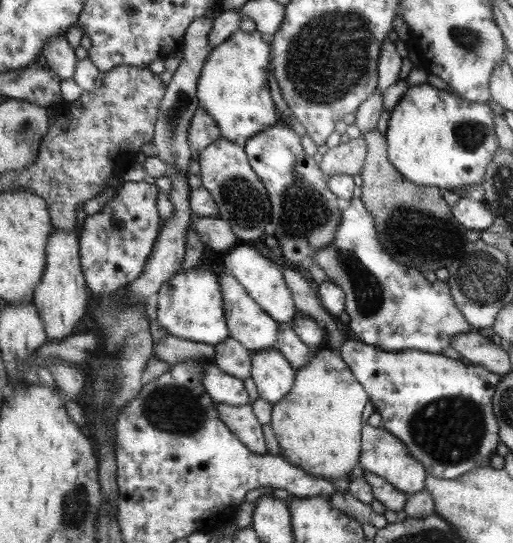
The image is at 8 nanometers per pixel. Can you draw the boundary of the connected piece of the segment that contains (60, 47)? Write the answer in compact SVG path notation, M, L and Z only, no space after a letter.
M53 36L49 39L49 42L45 43L42 55L48 69L59 77L59 80L73 77L77 58L64 36Z

